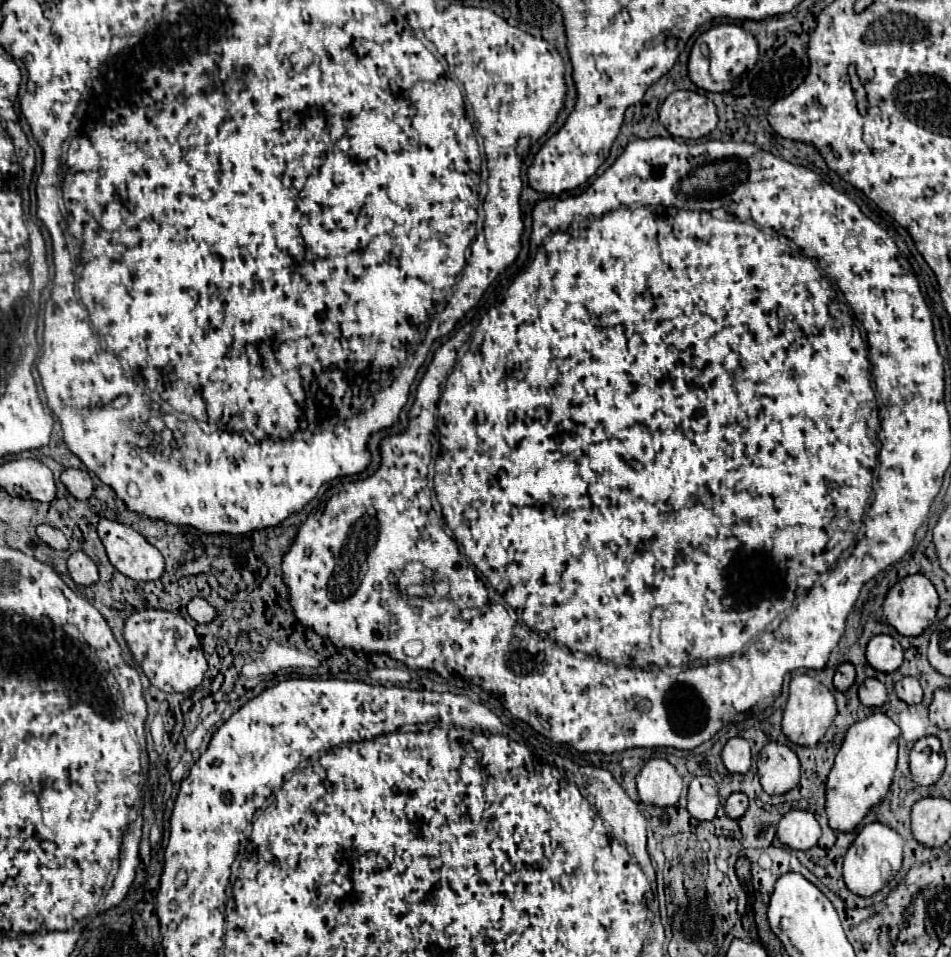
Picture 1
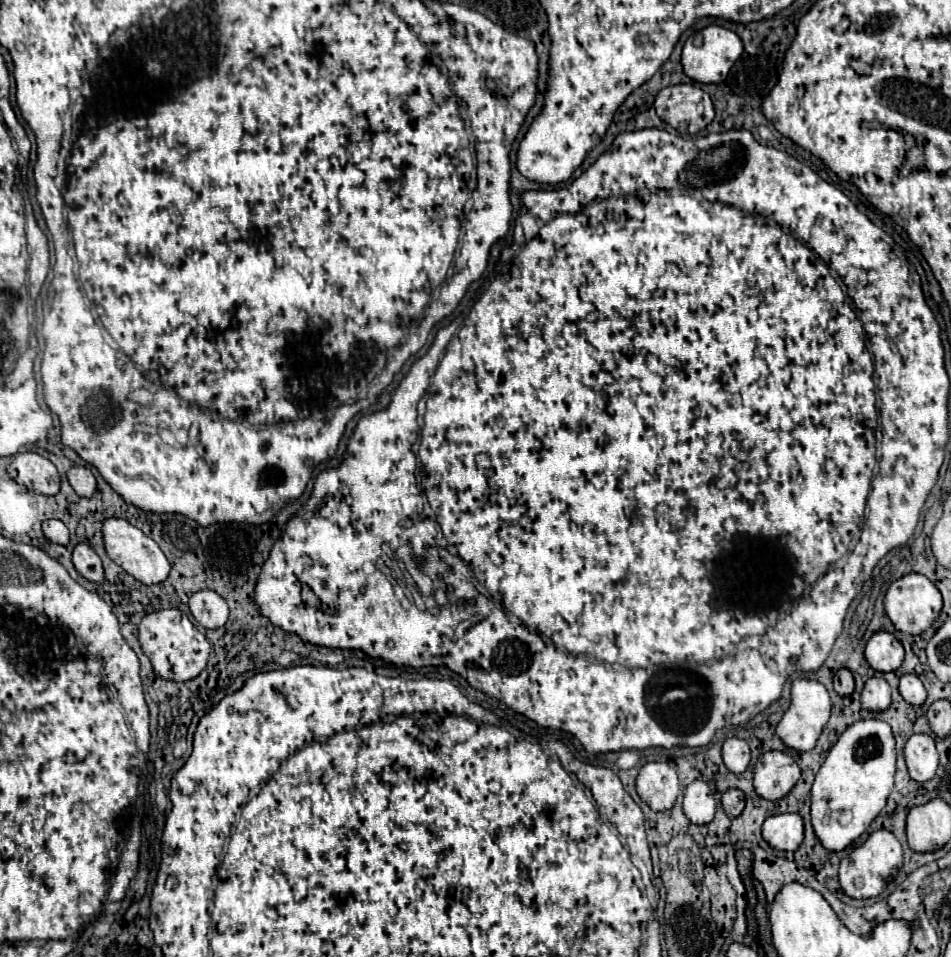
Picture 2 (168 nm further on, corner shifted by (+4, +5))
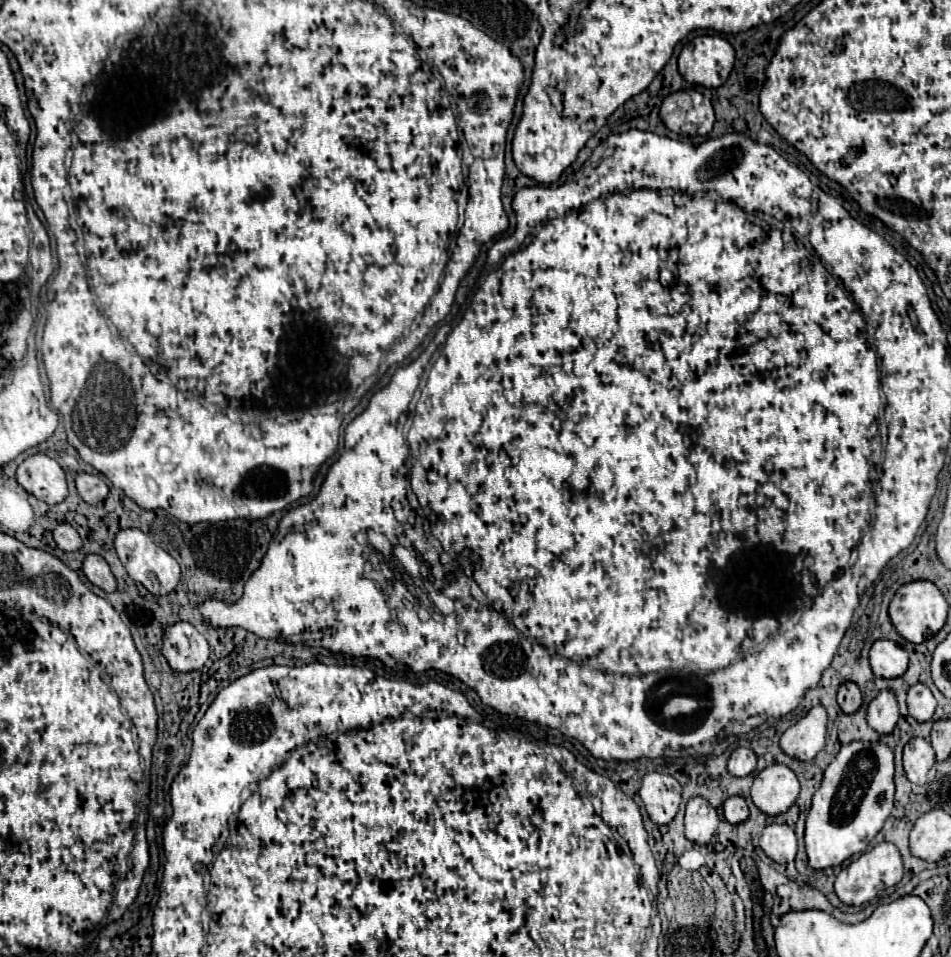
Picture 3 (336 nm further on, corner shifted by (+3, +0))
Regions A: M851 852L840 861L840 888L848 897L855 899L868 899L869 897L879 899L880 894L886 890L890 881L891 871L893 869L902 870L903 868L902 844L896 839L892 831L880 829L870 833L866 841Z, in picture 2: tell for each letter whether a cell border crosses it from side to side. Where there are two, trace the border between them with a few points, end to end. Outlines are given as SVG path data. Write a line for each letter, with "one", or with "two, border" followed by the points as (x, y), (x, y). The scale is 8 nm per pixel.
A: one

